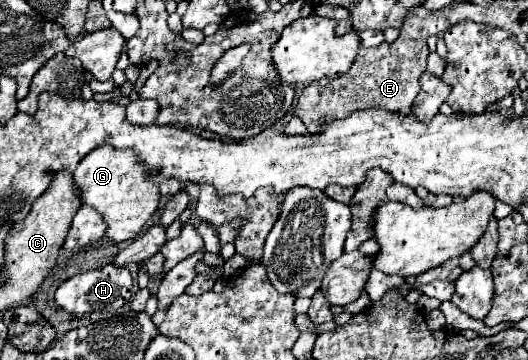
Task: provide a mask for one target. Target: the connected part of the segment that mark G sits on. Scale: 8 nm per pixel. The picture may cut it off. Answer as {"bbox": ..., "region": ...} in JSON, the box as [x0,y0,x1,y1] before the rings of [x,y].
{"bbox":[74,145,160,243],"region":[[[102,145],[78,163],[74,181],[78,183],[84,205],[90,205],[104,215],[104,221],[108,223],[106,237],[122,243],[136,239],[146,221],[158,209],[160,185],[154,181],[156,175],[158,169],[146,167],[132,149],[114,149],[112,145]]]}

